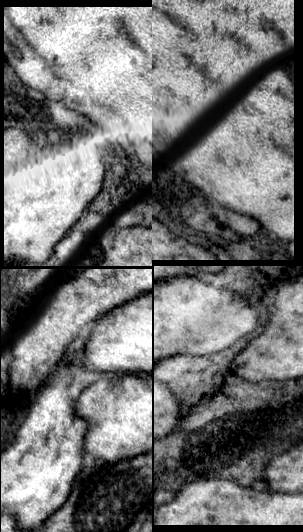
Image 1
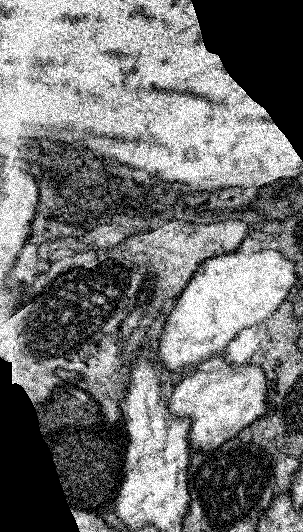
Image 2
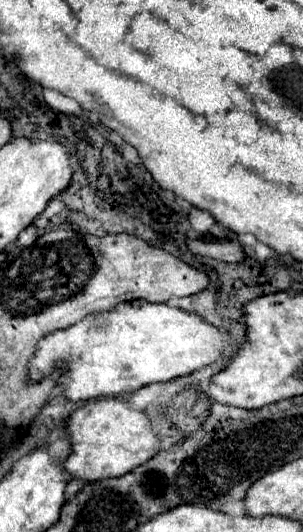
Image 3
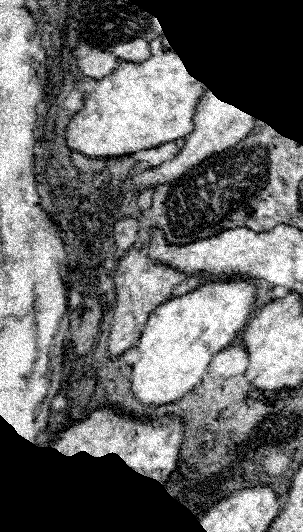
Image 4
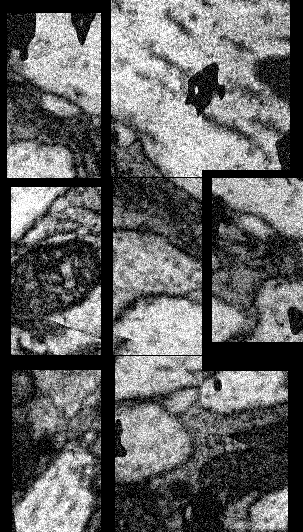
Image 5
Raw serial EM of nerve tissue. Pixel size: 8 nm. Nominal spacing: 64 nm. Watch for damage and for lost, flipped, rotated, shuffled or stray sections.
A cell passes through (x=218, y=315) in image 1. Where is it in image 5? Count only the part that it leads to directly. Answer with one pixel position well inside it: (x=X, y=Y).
(x=162, y=335)

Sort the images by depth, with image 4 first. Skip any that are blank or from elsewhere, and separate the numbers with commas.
4, 2, 1, 5, 3

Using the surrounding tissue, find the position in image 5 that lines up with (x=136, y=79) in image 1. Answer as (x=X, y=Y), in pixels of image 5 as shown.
(x=129, y=50)

